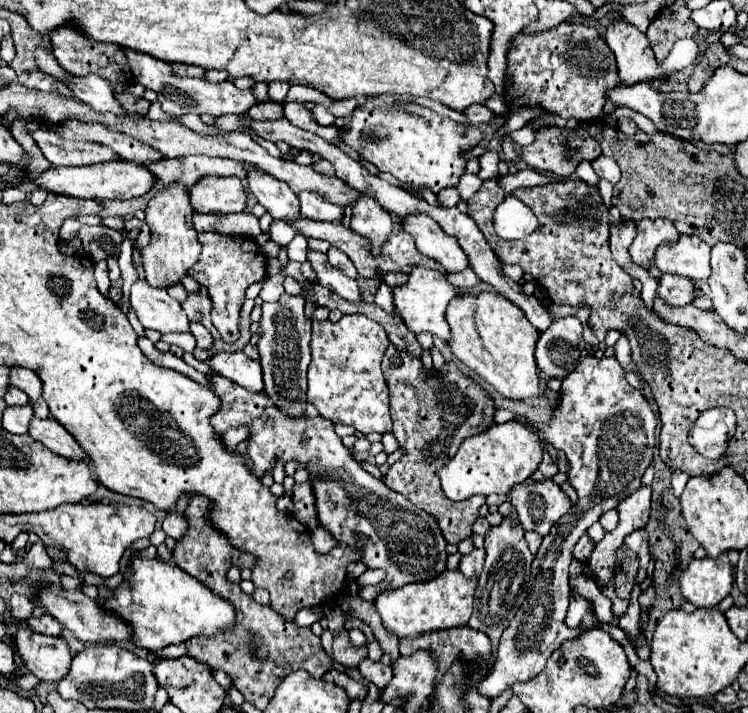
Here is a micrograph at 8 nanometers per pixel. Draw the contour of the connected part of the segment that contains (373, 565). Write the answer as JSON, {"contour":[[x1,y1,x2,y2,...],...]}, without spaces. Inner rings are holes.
{"contour":[[214,375,208,377,212,381,210,389,222,399,222,409,212,417,212,425,216,433,224,433,230,427,240,427,246,425,250,427,250,445,248,445,248,455,254,463,254,475,262,477,266,471,274,471,276,461,292,461,298,459,300,467,310,471,310,479,314,483,314,495,316,495,316,509,318,509,318,519,320,527,330,531,338,543,356,547,364,553,362,561,370,569,384,569,386,571,386,581,390,583,390,589,408,585,408,583,418,583,418,581,428,581,446,571,446,541,436,525,436,519,422,509,416,509,408,499,404,499,400,493,388,489,382,479,374,479,368,471,362,469,362,465,350,455,350,451,342,445,342,439,334,433,334,423,324,419,324,417,300,417,300,421,284,421,272,405,268,405,268,395,266,393,248,393,244,387,236,385,234,381,228,381,226,377]]}

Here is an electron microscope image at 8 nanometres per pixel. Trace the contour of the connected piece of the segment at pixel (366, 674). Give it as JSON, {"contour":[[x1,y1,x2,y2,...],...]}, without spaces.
{"contour":[[364,659,358,667,358,671,362,673,364,679,368,679,370,683,374,683,380,691,384,689,384,685,388,685,388,681,392,679,392,667,386,667,382,663,372,663,370,659]]}

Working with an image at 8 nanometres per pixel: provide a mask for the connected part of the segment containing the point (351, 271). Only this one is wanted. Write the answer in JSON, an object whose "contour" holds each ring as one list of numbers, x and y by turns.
{"contour":[[330,247,328,249,328,259,332,261,332,265,336,265,340,271,344,271,350,279,356,279,356,269,354,269,354,265,352,265,352,261,340,251,340,249,336,249,336,247]]}

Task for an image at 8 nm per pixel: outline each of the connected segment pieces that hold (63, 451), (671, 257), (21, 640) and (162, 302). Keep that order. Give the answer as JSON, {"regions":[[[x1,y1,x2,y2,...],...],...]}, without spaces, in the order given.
{"regions":[[[34,417,28,425,28,435,58,455,64,455,68,459,86,459,80,445,76,445,74,437,54,417]],[[682,235,676,245,660,245,656,249,654,265,662,273,676,273,684,277,708,279,710,269,710,245,700,241,700,237]],[[18,619,6,621,6,635,12,639,26,669,40,681,60,681,68,675,72,655,66,639,36,635]],[[138,279,130,289,130,303,146,329,156,329,160,333,188,331,190,321,186,313,180,303,166,293,166,289,150,287,148,281]]]}

